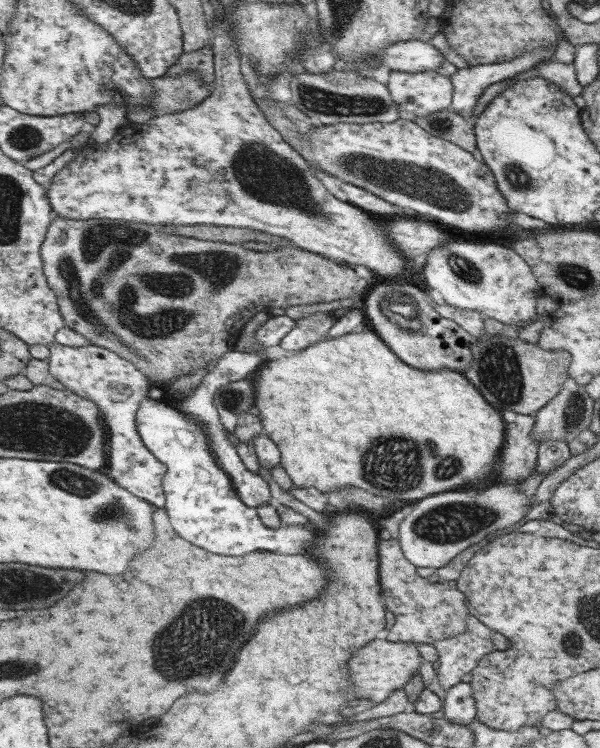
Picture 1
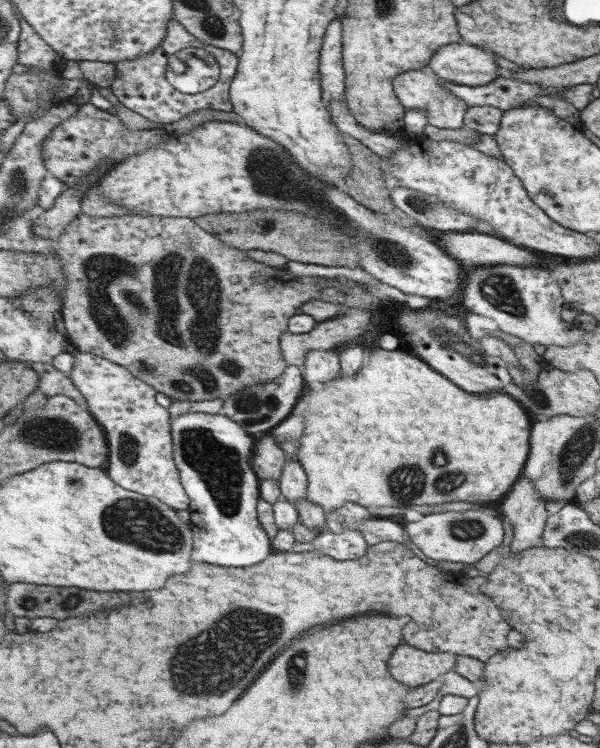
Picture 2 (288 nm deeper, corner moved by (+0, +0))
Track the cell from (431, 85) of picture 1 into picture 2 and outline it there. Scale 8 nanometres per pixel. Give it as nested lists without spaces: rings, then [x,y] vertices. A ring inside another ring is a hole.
[[[409,70],[393,80],[393,90],[395,90],[397,100],[403,104],[405,112],[425,114],[429,126],[435,126],[435,128],[461,128],[463,126],[467,104],[463,104],[457,96],[453,96],[447,88],[443,88],[435,76],[427,76],[423,74],[423,70]]]

